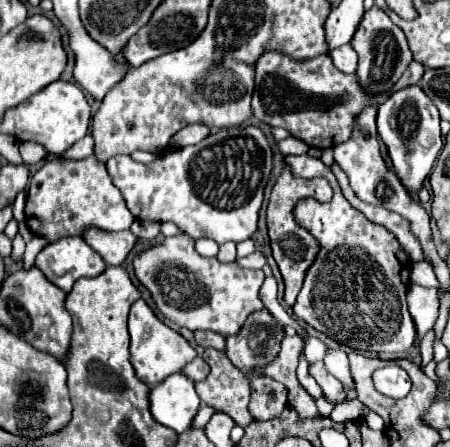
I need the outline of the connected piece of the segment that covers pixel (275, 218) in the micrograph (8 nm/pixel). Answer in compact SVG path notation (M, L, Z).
M286 164L284 170L280 172L280 176L276 178L276 184L270 192L270 202L268 202L268 212L266 212L266 224L268 224L268 236L270 236L270 248L274 254L274 260L280 268L280 274L284 278L284 300L288 306L296 304L296 296L302 288L306 270L314 264L316 254L320 250L320 244L314 236L310 236L310 232L306 228L302 228L296 218L294 218L294 206L302 200L302 198L316 198L322 202L328 202L332 198L332 188L324 178L300 178L294 176L290 166Z

